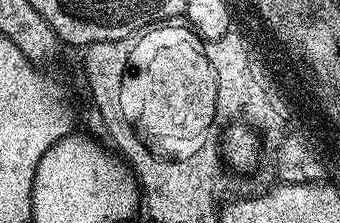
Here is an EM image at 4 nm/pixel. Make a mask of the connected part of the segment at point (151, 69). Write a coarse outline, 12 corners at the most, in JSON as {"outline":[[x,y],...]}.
{"outline":[[181,23],[133,42],[117,106],[154,158],[188,161],[217,76]]}

